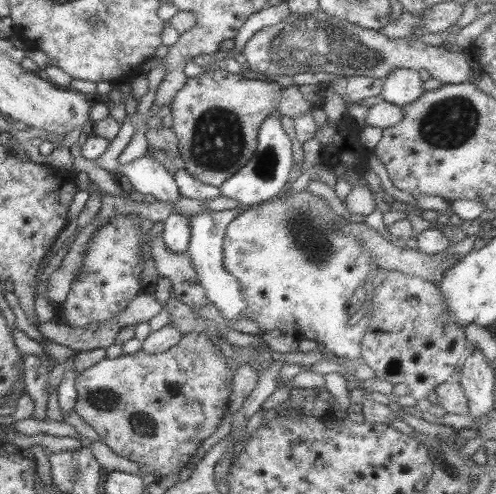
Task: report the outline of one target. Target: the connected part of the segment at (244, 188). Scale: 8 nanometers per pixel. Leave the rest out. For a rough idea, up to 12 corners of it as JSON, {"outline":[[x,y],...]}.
{"outline":[[274,116],[253,157],[219,186],[241,204],[273,199],[293,169],[291,142]]}

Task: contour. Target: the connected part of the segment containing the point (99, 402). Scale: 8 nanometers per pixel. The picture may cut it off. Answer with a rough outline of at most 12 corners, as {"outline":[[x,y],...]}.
{"outline":[[204,332],[105,357],[73,410],[140,476],[215,431],[234,371]]}

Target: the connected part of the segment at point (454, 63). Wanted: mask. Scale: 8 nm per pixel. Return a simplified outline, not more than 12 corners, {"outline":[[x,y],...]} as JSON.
{"outline":[[289,13],[240,54],[294,85],[426,70],[474,83],[465,51],[390,40],[345,19]]}

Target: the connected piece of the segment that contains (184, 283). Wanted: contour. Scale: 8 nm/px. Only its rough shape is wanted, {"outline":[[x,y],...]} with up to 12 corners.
{"outline":[[163,237],[149,254],[176,300],[190,308],[209,303],[185,253],[171,253]]}

